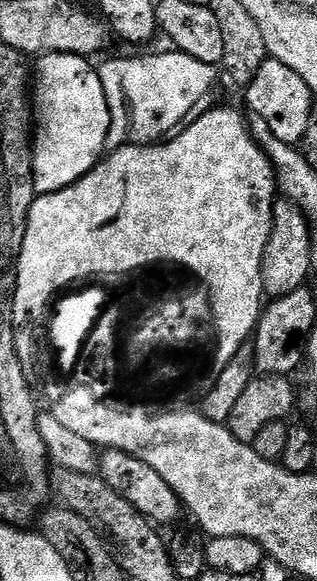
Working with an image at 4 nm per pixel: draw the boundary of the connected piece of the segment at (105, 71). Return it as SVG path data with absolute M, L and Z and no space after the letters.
M171 53L112 58L109 62L99 63L102 88L112 117L107 144L109 151L121 150L124 146L156 144L167 139L189 121L191 110L211 92L218 74L217 67L202 64L202 60L194 60L194 56Z

